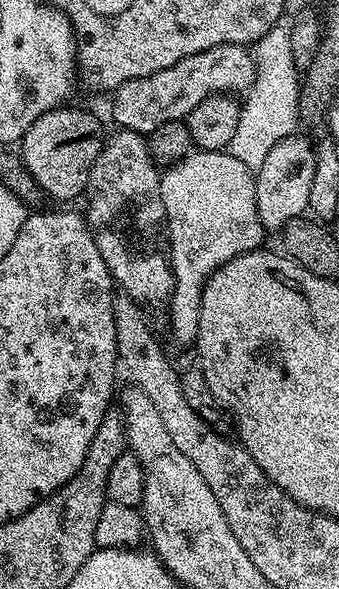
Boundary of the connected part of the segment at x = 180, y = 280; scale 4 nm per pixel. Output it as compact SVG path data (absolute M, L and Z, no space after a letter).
M192 151L187 157L175 164L169 164L163 170L160 199L165 205L166 240L172 262L172 337L182 344L191 346L196 340L198 315L200 314L200 296L208 276L230 259L243 253L259 249L265 243L266 230L258 219L256 206L256 179L254 173L247 169L229 151L206 153Z

